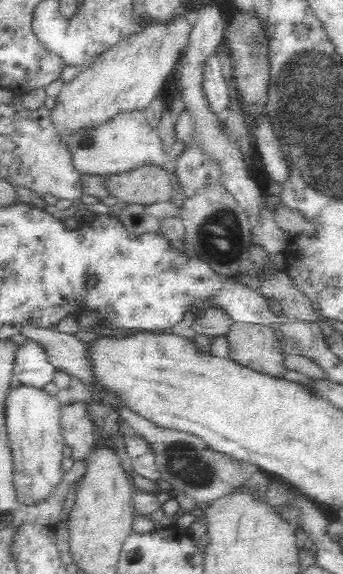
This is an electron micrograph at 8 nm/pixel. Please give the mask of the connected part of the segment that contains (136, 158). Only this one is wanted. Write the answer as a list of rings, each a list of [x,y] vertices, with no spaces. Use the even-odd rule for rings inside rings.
[[[144,111],[119,112],[115,116],[93,124],[93,126],[79,126],[62,133],[63,145],[69,151],[73,168],[84,174],[111,175],[117,172],[131,170],[139,164],[158,164],[166,169],[173,181],[177,181],[176,161],[161,149],[161,139],[157,130],[153,130],[146,121]]]

